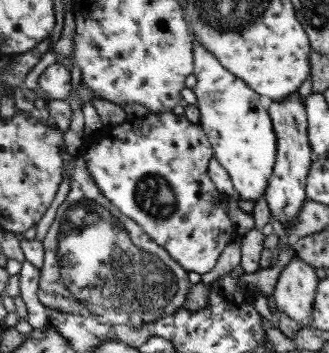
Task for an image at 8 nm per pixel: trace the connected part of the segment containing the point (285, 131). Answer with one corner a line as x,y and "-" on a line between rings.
294,93
281,101
270,102
267,114
271,121
271,128
275,135
275,162
272,173
268,177
264,200
269,208
270,215
278,221
286,232
294,228
296,224
296,213
302,202
306,200
305,178
309,172
312,158
312,149
308,144
308,134
306,133
306,116
300,94

